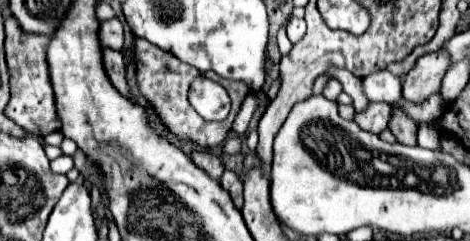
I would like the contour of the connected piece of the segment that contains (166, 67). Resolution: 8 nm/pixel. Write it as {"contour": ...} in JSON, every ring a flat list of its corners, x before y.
{"contour":[[134,38,134,60,136,60,136,80,138,80,138,88,144,94,144,98,150,102,150,106,156,110,158,118,164,122,164,126,178,138,186,138,192,142,200,142,202,148,212,148,218,146,226,140,228,132,232,130,232,122,236,118,236,114,240,112,240,106,244,102,244,98,252,92,252,88,246,82,238,82,238,80,224,80,214,72,206,72,204,76,208,76,210,80,222,84,226,88,226,92,232,98,232,110,228,114,226,120,222,122,206,122,204,118,200,118,190,102,188,102,188,88,190,82,200,74,198,70,194,70,192,66,184,64,182,60,178,60,174,54,164,52,162,48,142,40,142,38]]}

